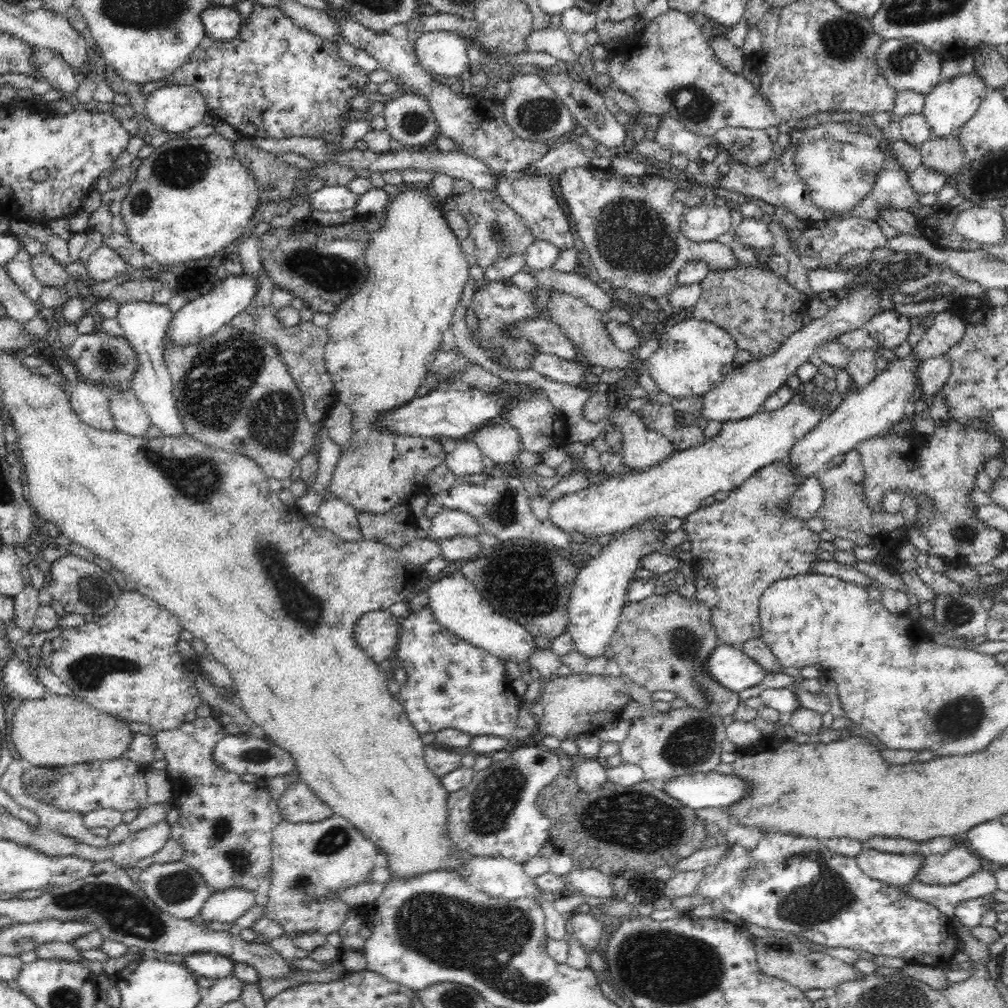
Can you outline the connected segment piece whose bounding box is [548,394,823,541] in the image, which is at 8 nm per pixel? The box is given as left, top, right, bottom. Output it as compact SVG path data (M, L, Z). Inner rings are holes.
M794 394L788 404L779 410L770 412L762 410L742 420L723 422L720 432L715 437L704 440L704 444L700 446L686 448L682 451L676 450L666 460L645 469L637 469L632 472L623 467L620 471L593 482L578 492L552 500L548 520L560 530L571 533L578 539L596 541L596 538L602 534L620 532L634 524L642 524L646 520L667 520L671 516L684 518L691 512L696 512L700 501L706 496L712 496L715 492L732 491L760 468L768 464L788 461L787 456L790 449L822 419L818 410L804 404L802 394Z

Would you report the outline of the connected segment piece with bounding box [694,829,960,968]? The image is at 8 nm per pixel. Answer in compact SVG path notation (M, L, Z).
M759 829L756 834L759 835L756 848L747 850L732 845L712 874L697 884L694 894L718 898L726 909L741 918L742 923L792 932L822 946L865 950L876 956L896 956L927 967L943 968L958 960L960 940L956 928L933 904L916 900L894 885L866 876L855 857L832 852L823 839L759 832Z

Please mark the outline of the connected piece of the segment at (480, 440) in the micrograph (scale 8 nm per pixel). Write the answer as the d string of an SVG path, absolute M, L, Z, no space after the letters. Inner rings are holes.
M508 423L480 427L474 432L473 441L499 466L510 466L521 451L520 435Z

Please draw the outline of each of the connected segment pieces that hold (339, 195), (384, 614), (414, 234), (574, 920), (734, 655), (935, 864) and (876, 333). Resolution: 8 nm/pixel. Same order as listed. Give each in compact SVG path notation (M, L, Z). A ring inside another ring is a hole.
M324 186L316 192L309 194L305 201L310 204L312 210L322 212L340 212L347 208L353 208L357 201L356 195L350 192L347 186L330 187Z
M386 609L364 614L354 626L354 638L370 660L380 663L396 653L400 631L401 620Z
M410 185L407 189L399 191L396 197L387 204L385 208L386 218L384 226L379 227L379 230L374 233L372 242L368 244L366 252L364 252L364 259L367 265L367 277L365 283L362 284L358 292L351 294L338 308L336 312L333 312L330 316L330 321L327 324L328 342L326 342L326 348L324 352L324 364L332 383L334 383L334 389L336 390L338 401L346 404L350 409L350 424L351 424L351 436L348 442L348 448L343 448L340 452L340 460L334 468L334 476L331 478L331 483L324 492L324 497L336 497L346 501L346 503L357 508L358 512L367 512L374 514L382 514L389 511L393 506L404 503L406 496L416 495L418 493L426 494L426 476L436 468L436 466L445 462L447 453L443 451L442 443L438 438L430 436L398 436L393 432L384 432L379 430L373 422L377 419L379 412L389 411L390 409L402 406L410 400L414 400L416 393L419 390L423 380L428 373L427 364L431 359L431 354L440 347L442 342L442 335L446 330L451 328L452 316L454 316L454 310L457 307L460 295L466 282L470 280L470 262L468 262L468 256L462 252L461 241L454 235L448 221L444 217L441 202L434 201L435 194L431 189L425 189L424 186Z
M572 913L567 922L567 934L572 934L584 947L584 950L592 953L598 948L602 936L606 932L606 924L600 918L587 913Z
M719 644L704 662L704 669L718 684L732 692L740 692L761 684L768 674L758 663L744 655L740 648Z
M960 843L959 845L954 845L949 851L944 854L928 854L922 861L922 866L920 866L920 872L918 872L918 878L921 883L924 884L935 884L936 886L950 886L950 884L958 884L962 880L969 878L972 874L978 872L981 869L982 864L980 863L980 856L971 850L966 844Z
M894 309L876 313L864 326L868 334L883 348L896 349L906 342L912 328L912 320Z

